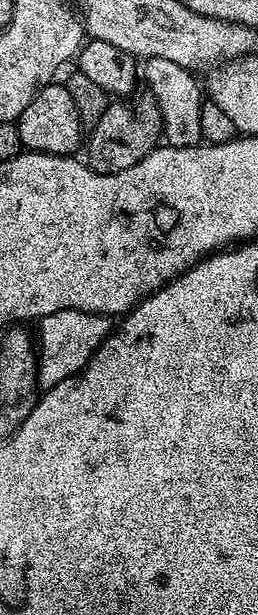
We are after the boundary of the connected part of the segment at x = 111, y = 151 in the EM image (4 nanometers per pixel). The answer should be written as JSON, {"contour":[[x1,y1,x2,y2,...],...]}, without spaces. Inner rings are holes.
{"contour":[[150,95,140,96,113,100,106,107,102,119,91,126,89,133,92,134,86,137,86,164,95,173,126,171,126,167,134,167,134,163,146,159,146,155,150,155,150,151,161,144,164,124,160,118,160,109]]}

